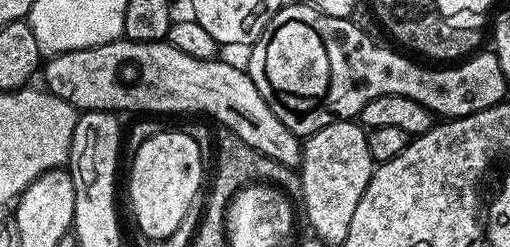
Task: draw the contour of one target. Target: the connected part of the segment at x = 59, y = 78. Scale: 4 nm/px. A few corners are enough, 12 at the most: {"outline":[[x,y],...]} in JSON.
{"outline":[[169,41],[47,57],[75,110],[207,114],[279,167],[299,135],[249,73]]}

